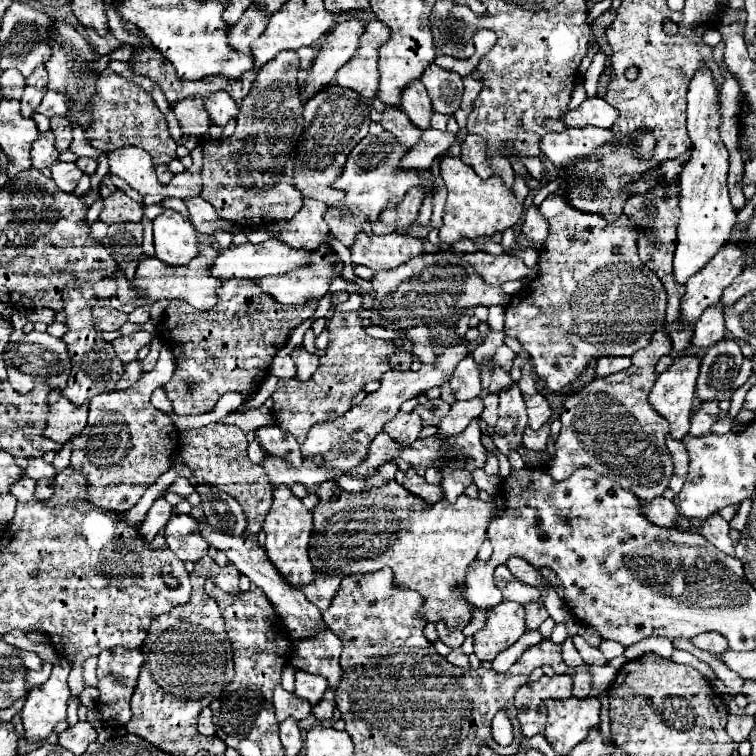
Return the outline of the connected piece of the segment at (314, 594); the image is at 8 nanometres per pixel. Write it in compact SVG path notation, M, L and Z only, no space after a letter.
M316 572L314 582L304 584L300 590L306 594L306 598L318 606L318 610L326 610L330 606L330 600L334 598L338 586L340 586L340 576L330 576L326 572Z

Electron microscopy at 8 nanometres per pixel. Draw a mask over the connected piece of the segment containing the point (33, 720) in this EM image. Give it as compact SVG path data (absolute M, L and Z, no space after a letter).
M54 664L50 678L28 692L22 708L22 724L28 742L46 740L54 732L54 726L66 720L70 698L68 672L68 664Z

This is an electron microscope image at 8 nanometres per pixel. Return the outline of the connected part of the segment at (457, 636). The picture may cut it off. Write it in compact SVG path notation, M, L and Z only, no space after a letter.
M436 620L434 624L436 624L436 630L438 630L438 634L440 634L440 640L442 640L446 646L450 646L452 650L456 650L456 648L462 646L462 642L464 642L464 634L462 634L462 632L448 630L446 624L444 624L444 620Z

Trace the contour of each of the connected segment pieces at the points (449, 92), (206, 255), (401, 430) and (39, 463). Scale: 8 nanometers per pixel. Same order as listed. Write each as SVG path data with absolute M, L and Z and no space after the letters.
M430 64L422 74L422 82L426 86L426 92L432 100L432 108L436 112L454 114L460 108L460 100L462 100L460 74Z
M206 246L188 266L168 266L164 262L160 262L158 258L148 258L148 260L142 260L138 264L138 270L136 270L136 282L132 284L132 288L136 290L142 290L144 292L144 298L134 302L134 304L120 304L120 302L114 302L114 308L120 310L120 312L132 312L134 308L142 306L142 304L150 304L150 302L156 302L160 298L180 298L180 300L186 300L188 304L192 304L194 308L198 310L210 310L218 304L218 294L216 290L222 286L224 280L218 280L216 276L210 276L210 264L214 264L214 260L218 258L218 250L212 248L212 246Z
M398 414L394 420L390 420L384 426L384 432L388 432L394 440L402 442L402 444L412 444L420 432L422 432L422 420L418 414Z
M42 456L38 458L28 458L26 466L26 476L32 480L44 480L44 478L54 478L54 464L46 464Z

